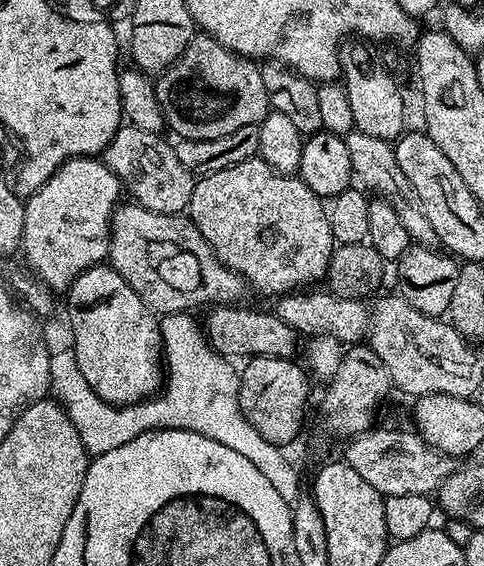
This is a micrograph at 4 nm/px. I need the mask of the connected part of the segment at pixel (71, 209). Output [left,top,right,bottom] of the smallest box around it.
[21,156,124,294]

